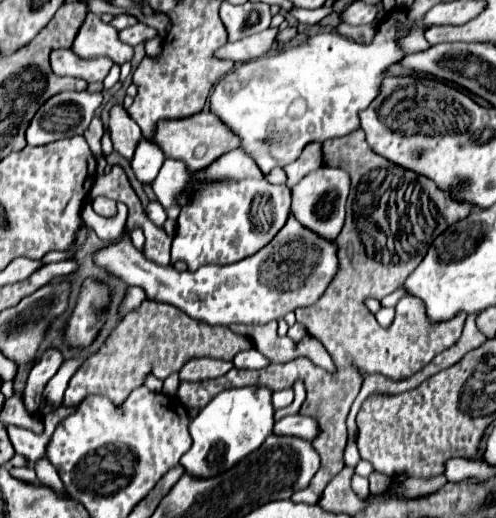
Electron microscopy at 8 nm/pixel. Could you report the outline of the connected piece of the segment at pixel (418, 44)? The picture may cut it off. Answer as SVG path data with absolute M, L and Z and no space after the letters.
M411 30L405 38L401 38L401 46L405 52L423 52L429 48L421 30Z

